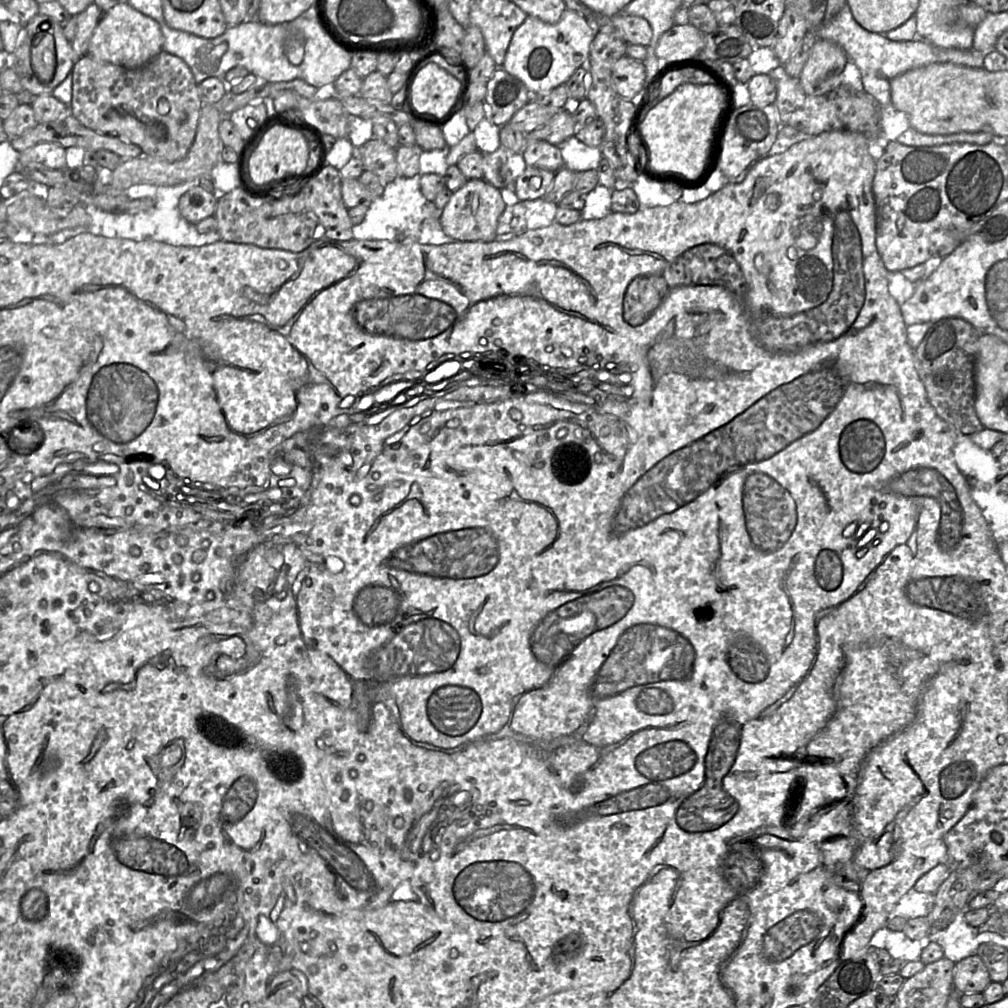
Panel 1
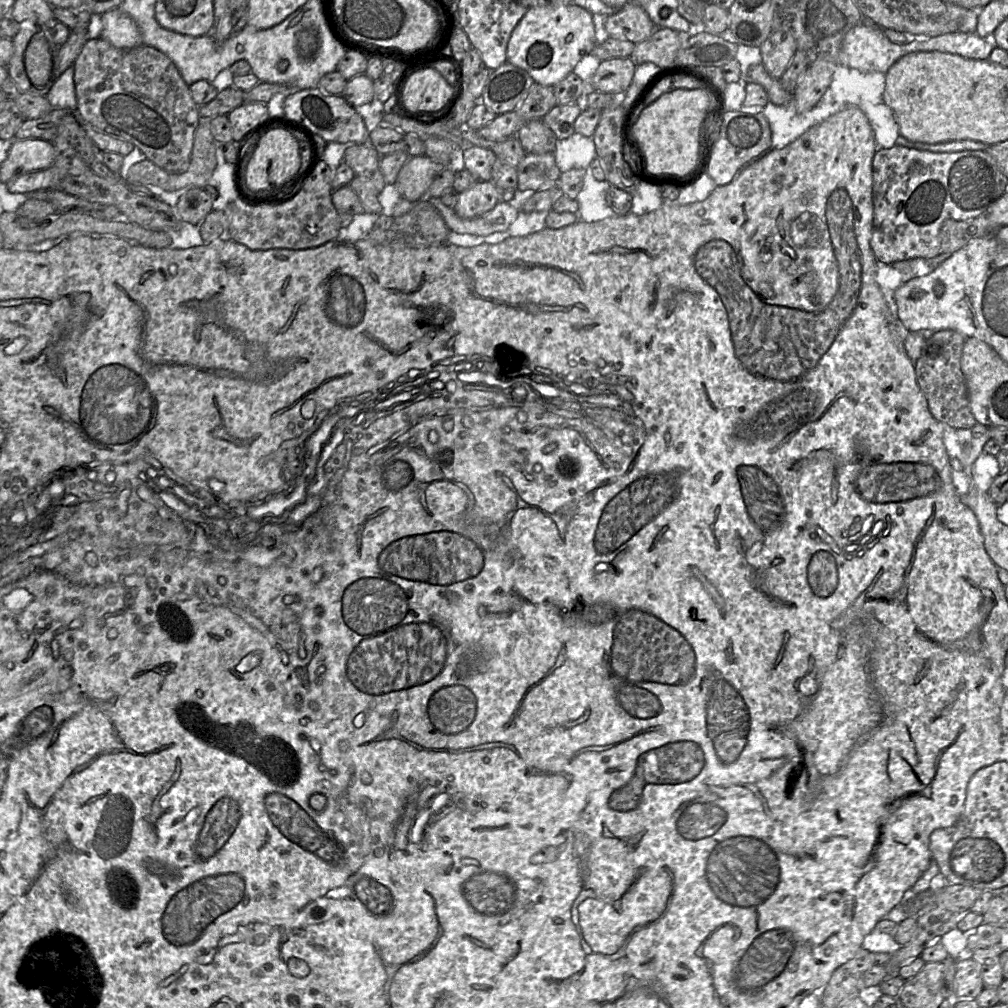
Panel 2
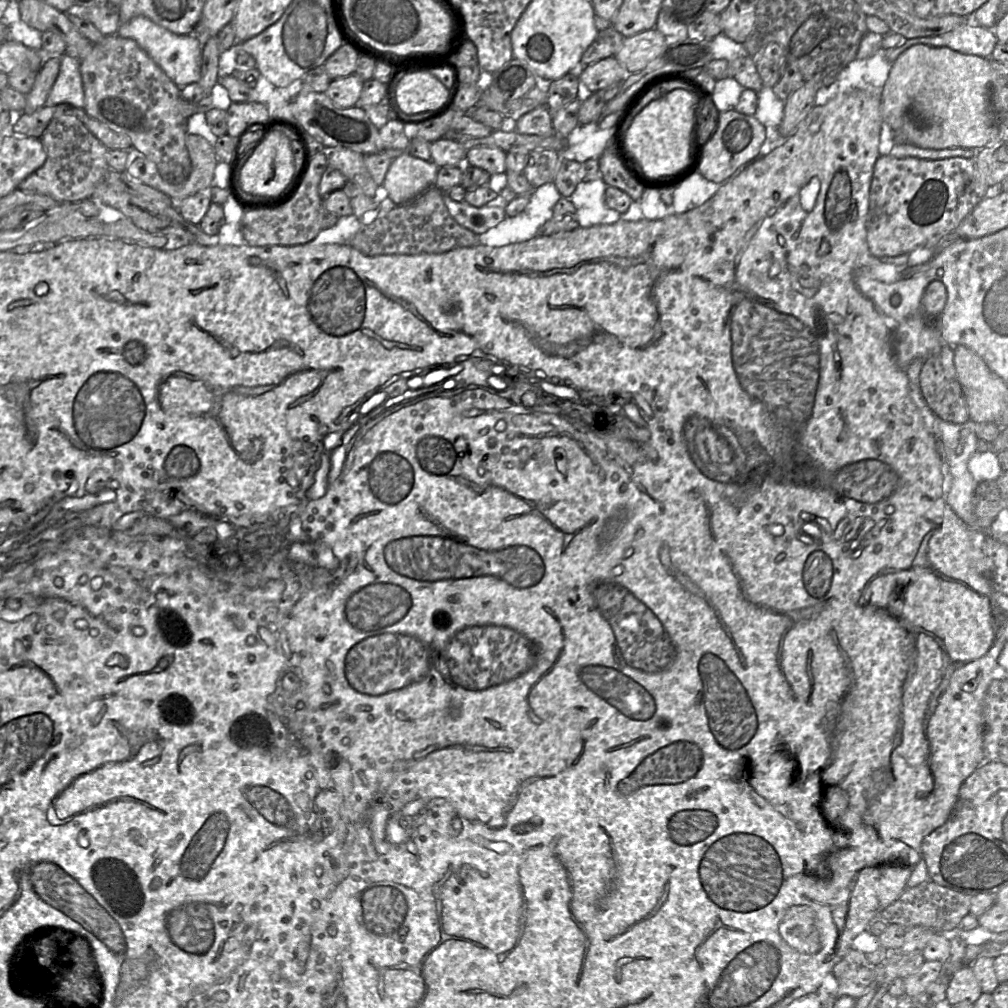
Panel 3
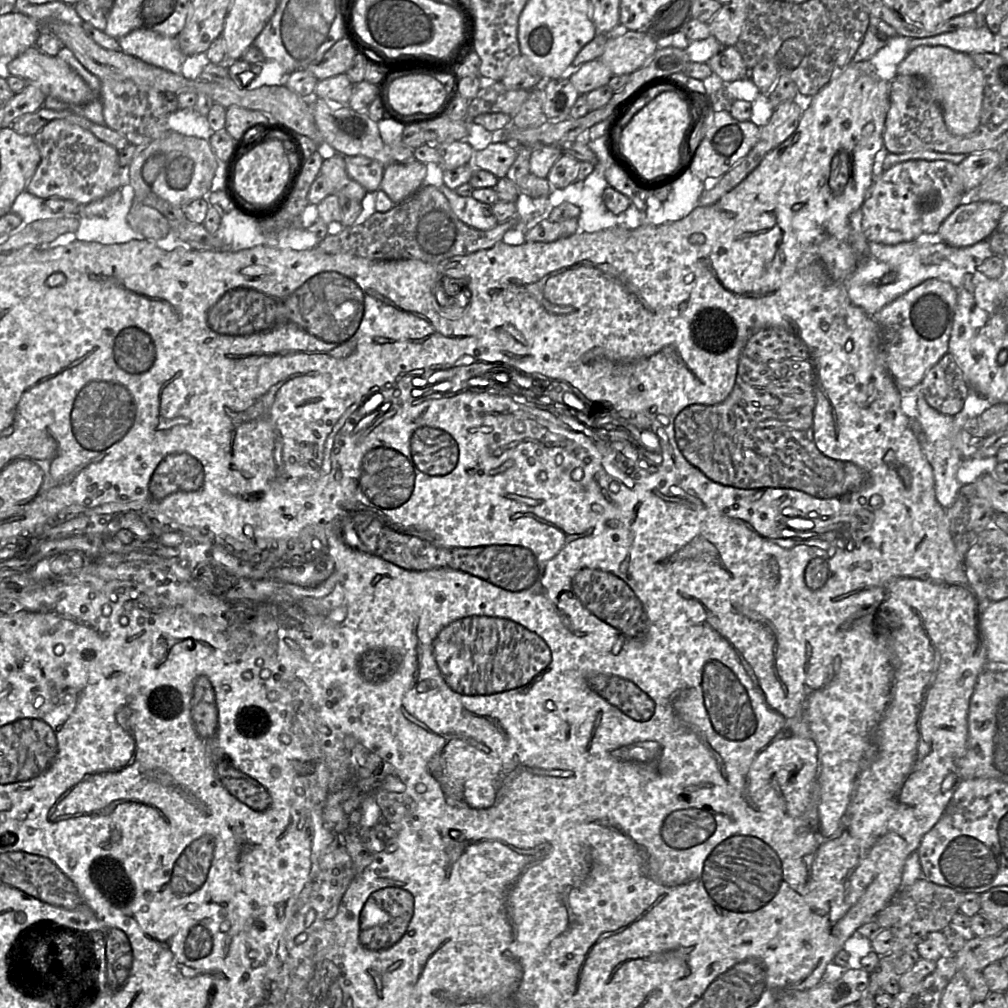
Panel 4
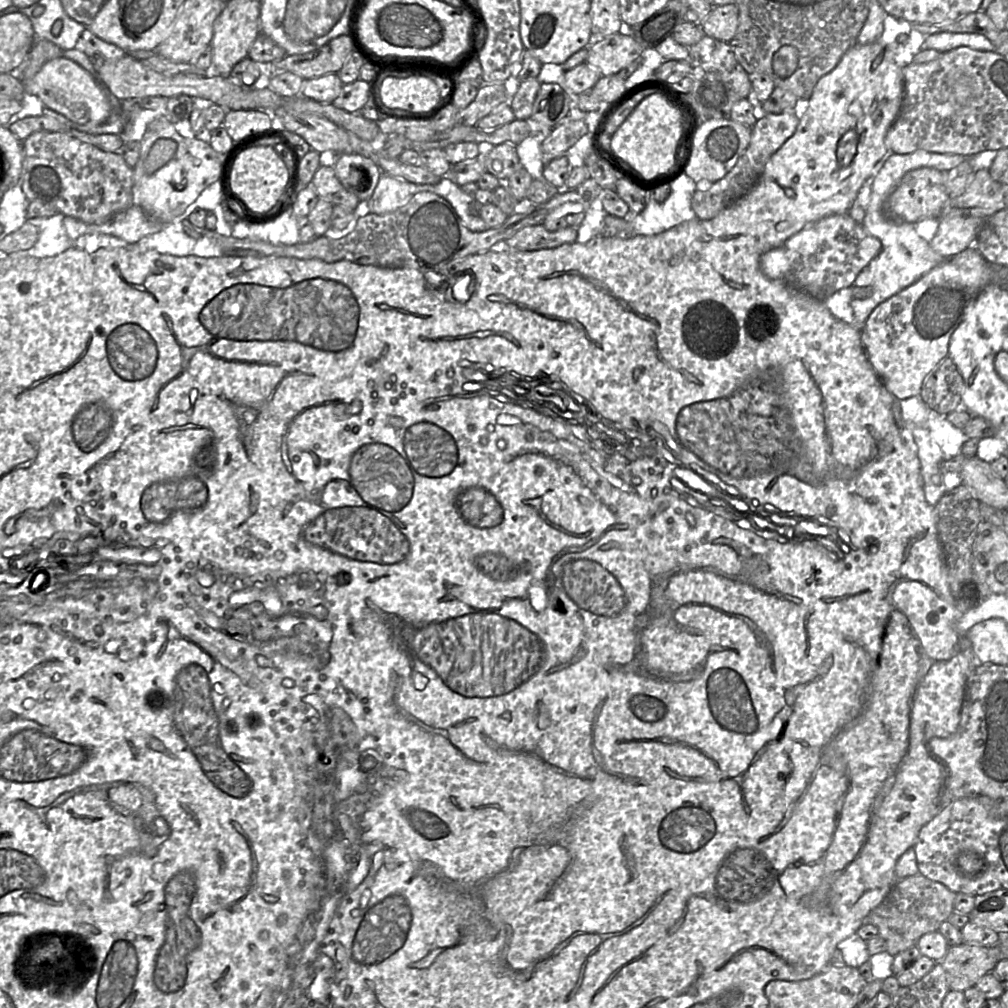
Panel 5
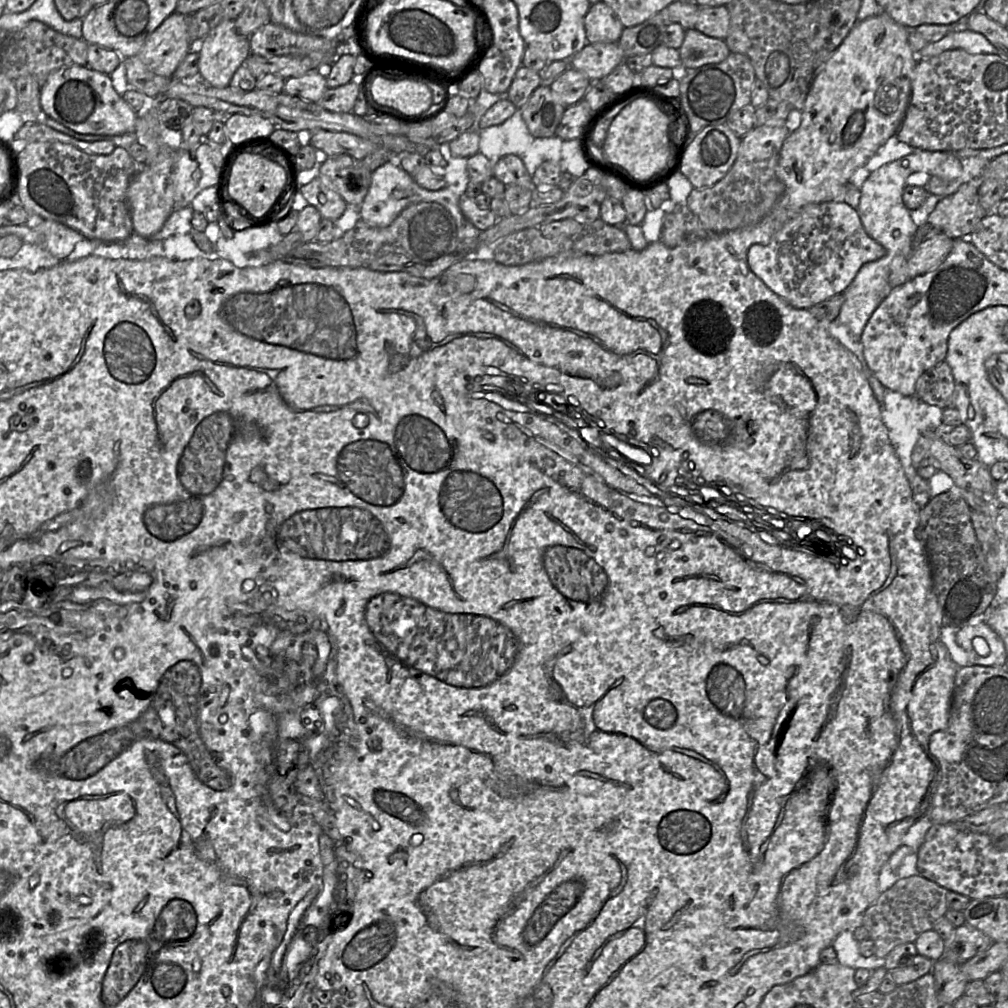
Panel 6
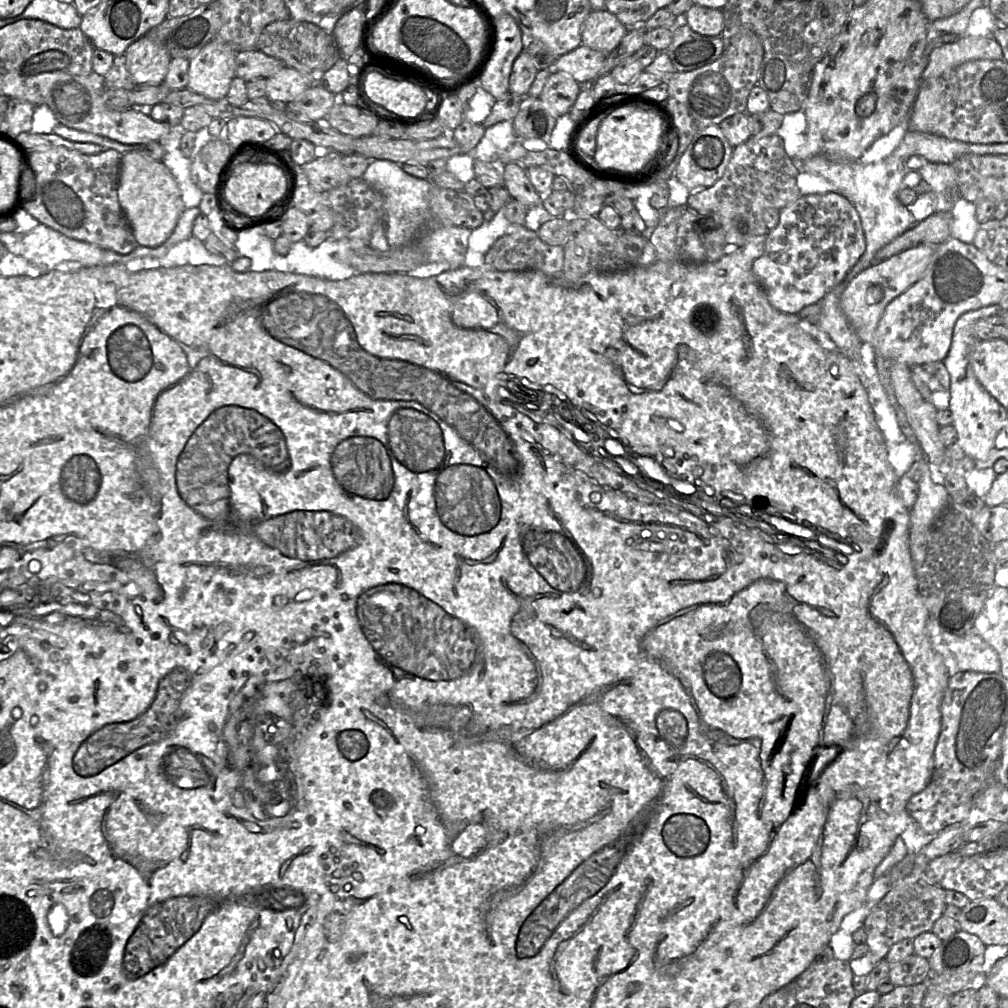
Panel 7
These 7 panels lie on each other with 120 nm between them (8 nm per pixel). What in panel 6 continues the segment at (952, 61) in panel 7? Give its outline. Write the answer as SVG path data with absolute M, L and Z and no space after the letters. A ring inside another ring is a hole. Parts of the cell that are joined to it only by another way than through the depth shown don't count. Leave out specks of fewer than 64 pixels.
M969 29L949 33L940 40L929 43L917 55L918 59L927 59L954 49L962 49L970 54L999 55L999 50L983 34Z

